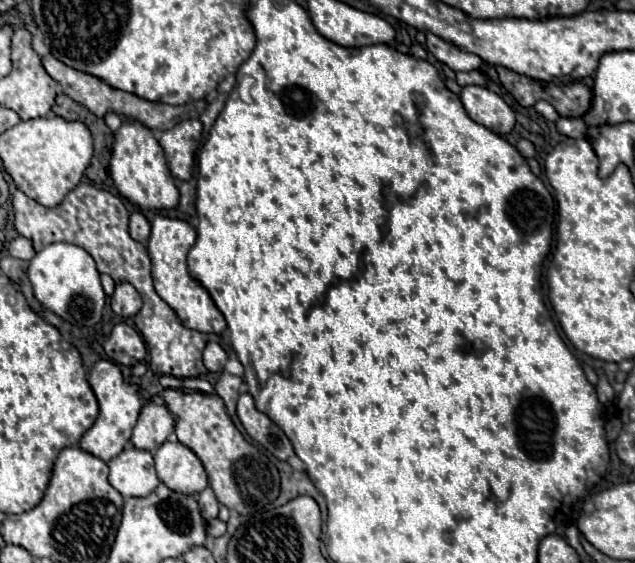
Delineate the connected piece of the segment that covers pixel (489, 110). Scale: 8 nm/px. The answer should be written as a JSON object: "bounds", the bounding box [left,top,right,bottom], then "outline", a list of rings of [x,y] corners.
{"bounds":[461,86,515,134],"outline":[[[463,86],[461,102],[467,114],[481,126],[493,130],[495,134],[507,134],[515,126],[515,114],[507,102],[481,86]]]}

